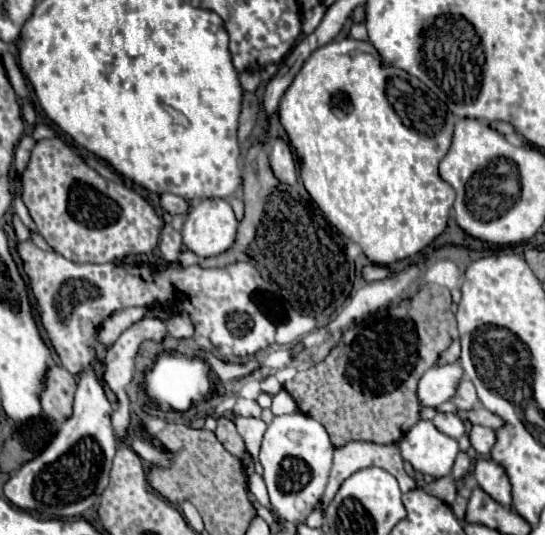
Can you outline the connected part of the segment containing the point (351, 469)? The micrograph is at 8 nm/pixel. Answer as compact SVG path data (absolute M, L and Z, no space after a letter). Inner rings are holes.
M352 441L352 443L346 443L344 447L334 449L334 465L330 471L328 487L322 497L322 505L326 507L334 499L344 479L348 479L352 473L366 469L366 467L386 469L390 475L396 477L402 493L408 493L410 489L416 487L416 481L404 471L404 459L396 445L376 445L376 443Z

